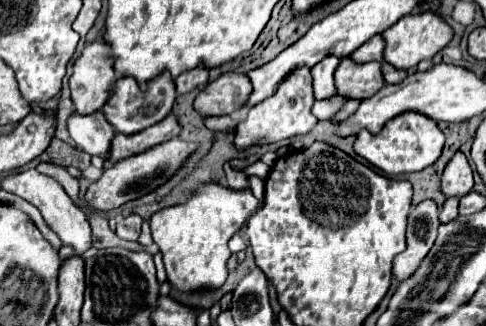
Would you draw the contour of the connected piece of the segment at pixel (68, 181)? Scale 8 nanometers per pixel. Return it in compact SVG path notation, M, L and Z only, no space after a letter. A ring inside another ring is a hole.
M40 162L36 170L48 174L48 176L52 176L52 178L56 178L56 180L64 186L64 190L68 192L68 196L78 204L78 180L76 180L74 176L70 176L62 166L56 166L56 164L52 164L52 162Z

